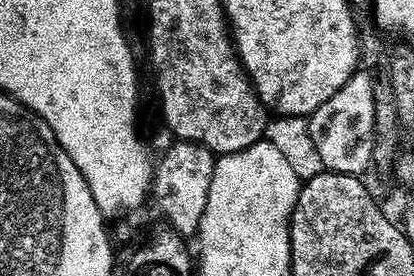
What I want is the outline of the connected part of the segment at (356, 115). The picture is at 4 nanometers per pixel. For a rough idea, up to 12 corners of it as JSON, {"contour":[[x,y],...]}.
{"contour":[[356,70],[308,116],[326,171],[373,162],[373,76]]}

